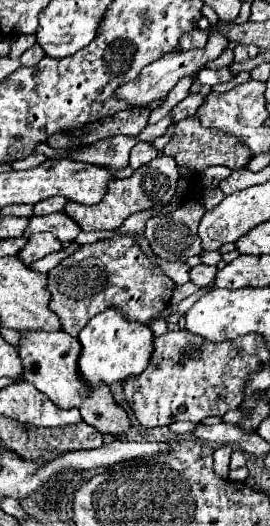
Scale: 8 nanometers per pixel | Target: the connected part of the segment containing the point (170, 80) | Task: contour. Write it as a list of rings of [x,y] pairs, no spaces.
[[[214,33],[208,37],[208,45],[204,49],[198,49],[198,51],[174,51],[174,53],[166,53],[166,57],[150,63],[148,67],[142,69],[142,73],[130,81],[130,83],[124,83],[120,85],[116,91],[114,91],[114,97],[126,101],[128,107],[148,107],[152,101],[160,101],[160,99],[166,99],[168,93],[172,91],[172,87],[184,79],[184,77],[194,77],[196,71],[200,71],[208,61],[212,61],[214,57],[218,57],[218,53],[222,53],[226,49],[228,41],[220,35],[220,33]]]

